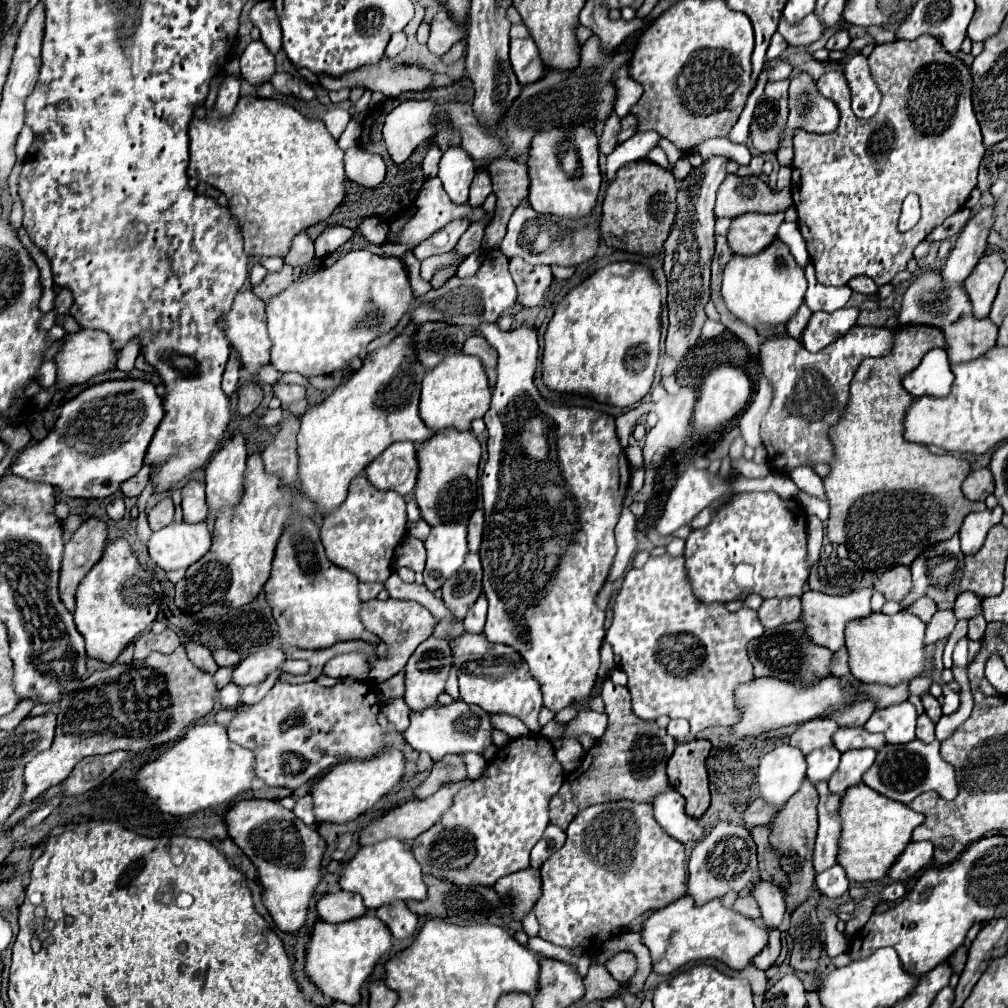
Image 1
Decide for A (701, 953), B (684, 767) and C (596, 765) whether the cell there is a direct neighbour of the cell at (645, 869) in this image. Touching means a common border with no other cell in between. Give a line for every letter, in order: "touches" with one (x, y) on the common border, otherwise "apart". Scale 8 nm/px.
A: touches (670, 902)
B: apart
C: touches (606, 802)

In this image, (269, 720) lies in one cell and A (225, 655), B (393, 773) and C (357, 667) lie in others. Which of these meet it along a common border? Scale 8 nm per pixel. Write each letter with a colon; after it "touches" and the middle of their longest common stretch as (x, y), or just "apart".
A: apart
B: touches (353, 759)
C: touches (354, 679)

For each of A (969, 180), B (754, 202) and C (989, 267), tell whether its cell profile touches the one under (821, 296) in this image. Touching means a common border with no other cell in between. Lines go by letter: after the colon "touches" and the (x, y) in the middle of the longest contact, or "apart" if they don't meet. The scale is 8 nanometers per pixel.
A: touches (823, 283)
B: apart
C: apart

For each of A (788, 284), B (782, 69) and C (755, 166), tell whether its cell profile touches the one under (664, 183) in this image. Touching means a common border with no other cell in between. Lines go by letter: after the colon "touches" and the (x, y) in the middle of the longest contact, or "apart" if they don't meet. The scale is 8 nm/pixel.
A: apart
B: apart
C: apart

